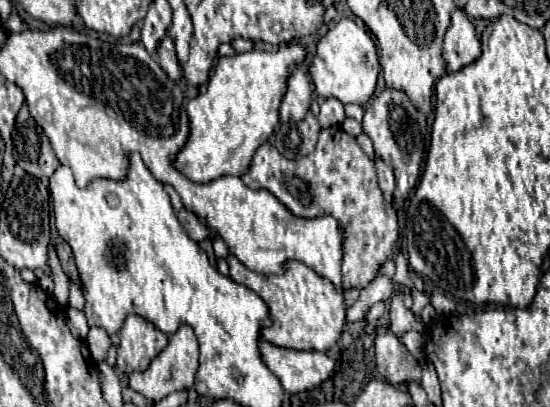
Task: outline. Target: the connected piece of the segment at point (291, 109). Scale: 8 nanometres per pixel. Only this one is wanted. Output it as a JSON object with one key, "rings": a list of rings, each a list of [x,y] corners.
{"rings":[[[294,69],[288,77],[288,91],[284,95],[280,107],[280,119],[286,121],[302,121],[310,111],[312,103],[312,83],[310,75],[304,69]]]}

